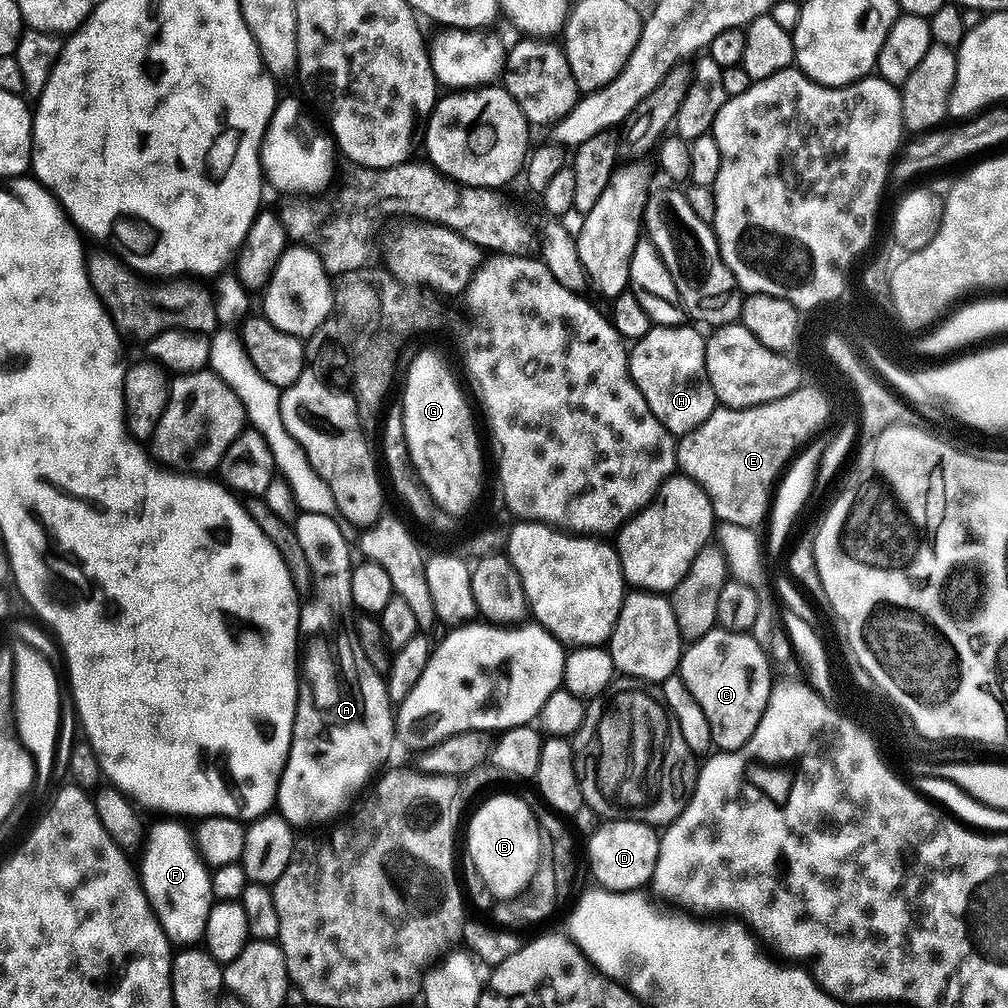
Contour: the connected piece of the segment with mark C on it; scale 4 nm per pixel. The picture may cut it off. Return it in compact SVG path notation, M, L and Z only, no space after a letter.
M719 626L711 628L681 651L678 674L686 682L686 690L694 694L694 702L702 706L706 722L710 722L713 745L721 752L746 746L774 690L774 669L758 642L746 632L730 632Z

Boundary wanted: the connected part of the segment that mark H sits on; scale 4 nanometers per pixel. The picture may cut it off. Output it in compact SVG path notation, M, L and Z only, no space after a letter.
M688 322L678 326L657 324L642 339L635 341L628 353L632 381L638 390L642 390L646 406L650 406L654 418L658 418L658 422L662 422L662 426L666 426L666 430L677 438L702 426L702 422L706 422L706 418L710 418L712 411L718 407L706 374L705 339L705 333Z

